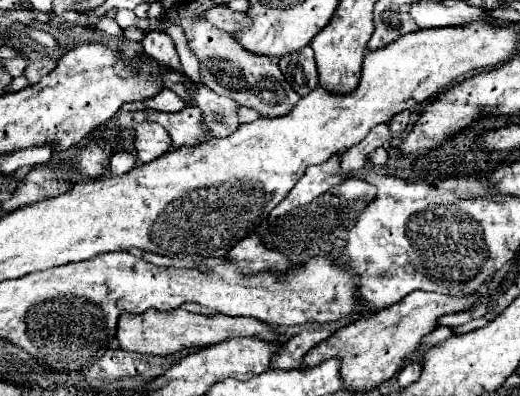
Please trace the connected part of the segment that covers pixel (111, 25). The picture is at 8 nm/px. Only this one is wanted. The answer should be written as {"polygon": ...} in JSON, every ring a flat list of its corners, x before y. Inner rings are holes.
{"polygon":[[103,16,103,18,97,22,97,26,99,26,105,34,109,34,109,36,123,36,123,28,121,28,115,20,111,20,111,18,107,18,107,16]]}

